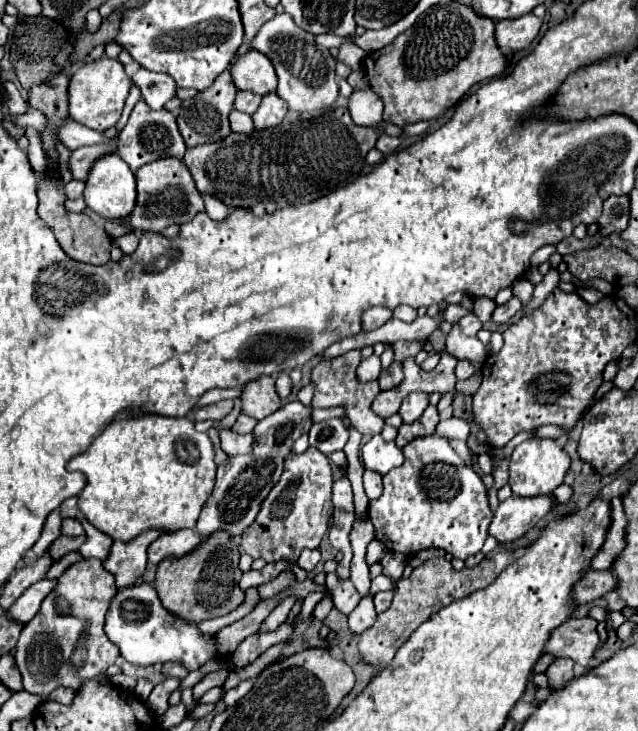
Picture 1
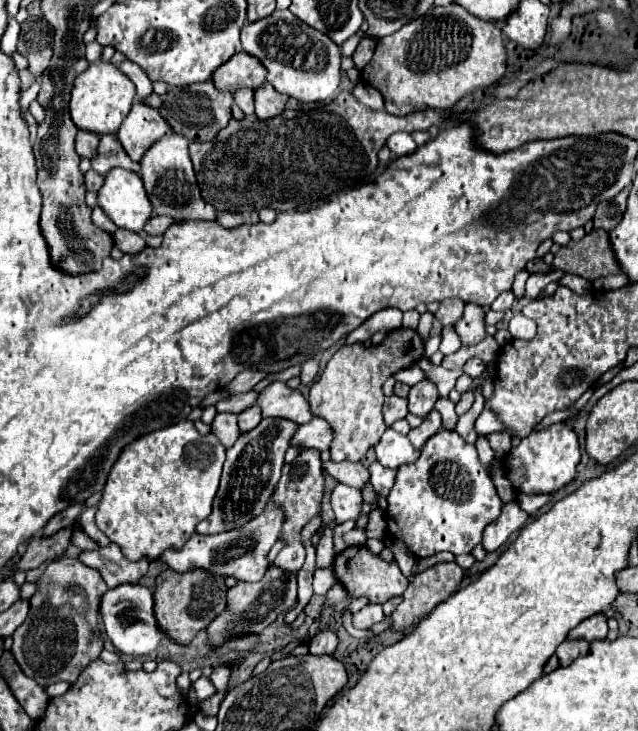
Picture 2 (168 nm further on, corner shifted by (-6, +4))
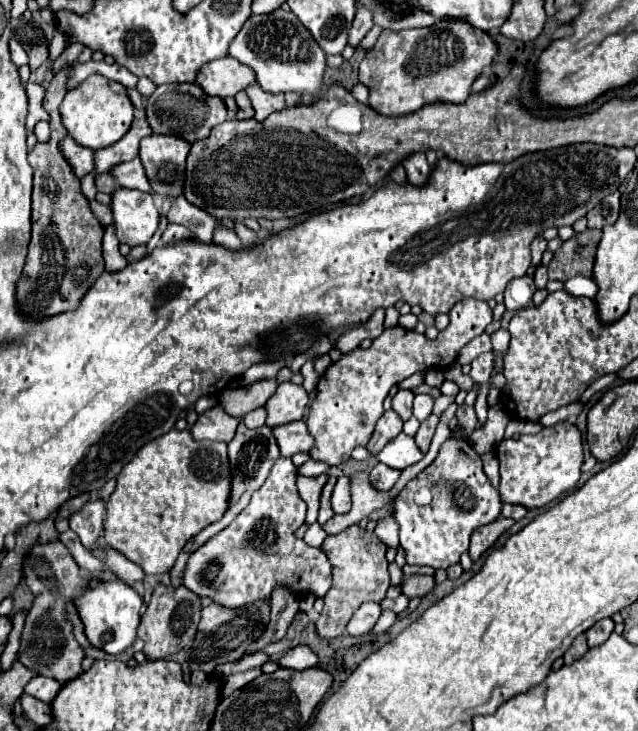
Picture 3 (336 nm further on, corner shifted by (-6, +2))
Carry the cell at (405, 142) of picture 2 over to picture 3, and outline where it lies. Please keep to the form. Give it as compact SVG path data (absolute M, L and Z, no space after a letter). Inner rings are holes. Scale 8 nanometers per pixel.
M412 152L408 154L404 160L402 160L402 166L406 168L406 174L408 174L408 180L412 184L424 184L428 174L430 174L430 166L424 158L424 152Z

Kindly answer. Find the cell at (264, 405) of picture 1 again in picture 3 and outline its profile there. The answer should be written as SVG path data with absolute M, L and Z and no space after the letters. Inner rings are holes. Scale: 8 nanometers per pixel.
M282 382L264 406L268 412L266 424L282 426L294 420L302 420L306 404L308 404L308 394L302 386L296 386L292 382Z

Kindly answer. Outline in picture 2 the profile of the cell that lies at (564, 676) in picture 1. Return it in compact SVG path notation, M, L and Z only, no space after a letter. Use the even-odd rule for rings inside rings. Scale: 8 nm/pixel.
M566 640L558 646L556 656L560 658L560 666L570 666L576 658L586 656L590 652L590 644L586 640Z

